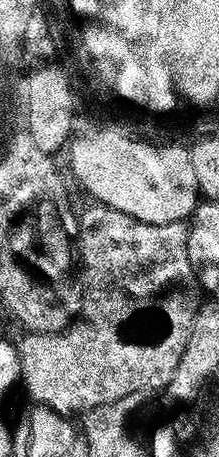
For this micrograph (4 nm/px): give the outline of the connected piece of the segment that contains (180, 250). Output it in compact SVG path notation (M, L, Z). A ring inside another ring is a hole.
M93 202L90 205L90 208L82 210L81 217L77 220L77 238L75 234L75 252L78 257L81 255L81 308L79 304L79 315L68 328L64 328L61 332L52 332L51 334L25 332L22 335L22 340L16 341L17 361L21 363L20 383L25 384L26 390L29 391L28 399L34 404L47 406L66 418L73 418L76 412L78 414L90 412L93 408L110 404L119 398L127 398L136 392L149 394L152 393L152 388L164 389L171 374L175 374L175 366L179 366L179 358L183 358L183 350L187 350L187 342L193 329L193 320L197 317L199 307L198 289L196 287L189 288L189 284L191 285L189 259L187 258L189 225L186 221L180 220L166 224L139 222L119 210L111 210L106 204Z

